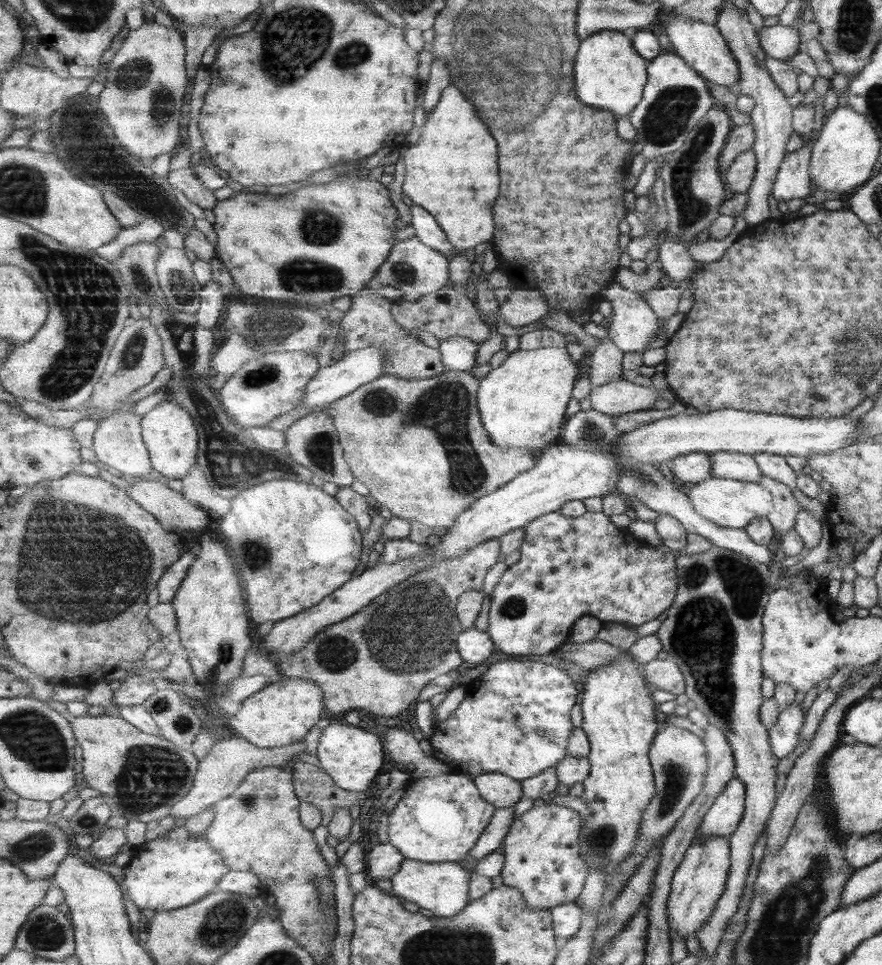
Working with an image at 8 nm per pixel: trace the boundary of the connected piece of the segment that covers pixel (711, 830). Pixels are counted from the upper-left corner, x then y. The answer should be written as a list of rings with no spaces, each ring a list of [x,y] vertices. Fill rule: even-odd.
[[[734,778],[726,783],[725,790],[718,795],[706,816],[702,817],[697,840],[708,836],[728,838],[741,824],[745,814],[745,782]]]

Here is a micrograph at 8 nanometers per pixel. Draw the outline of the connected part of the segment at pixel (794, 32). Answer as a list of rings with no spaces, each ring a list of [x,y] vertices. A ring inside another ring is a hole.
[[[762,26],[758,28],[761,35],[762,49],[765,55],[770,55],[780,60],[785,61],[786,58],[794,56],[800,48],[801,41],[804,37],[798,26]]]

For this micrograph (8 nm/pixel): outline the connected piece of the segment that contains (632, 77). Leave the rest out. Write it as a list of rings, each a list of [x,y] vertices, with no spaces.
[[[610,29],[590,35],[582,43],[576,71],[578,96],[582,101],[605,111],[614,111],[618,120],[633,114],[645,98],[649,60],[638,52],[634,36],[628,36],[628,32]]]

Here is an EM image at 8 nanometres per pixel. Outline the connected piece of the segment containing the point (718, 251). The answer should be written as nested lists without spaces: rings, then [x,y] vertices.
[[[743,215],[736,217],[736,224],[732,228],[732,232],[722,240],[714,240],[708,238],[706,241],[697,241],[690,244],[690,254],[694,261],[703,264],[711,264],[716,260],[721,260],[725,251],[733,244],[733,242],[741,236],[748,225],[745,224]]]

